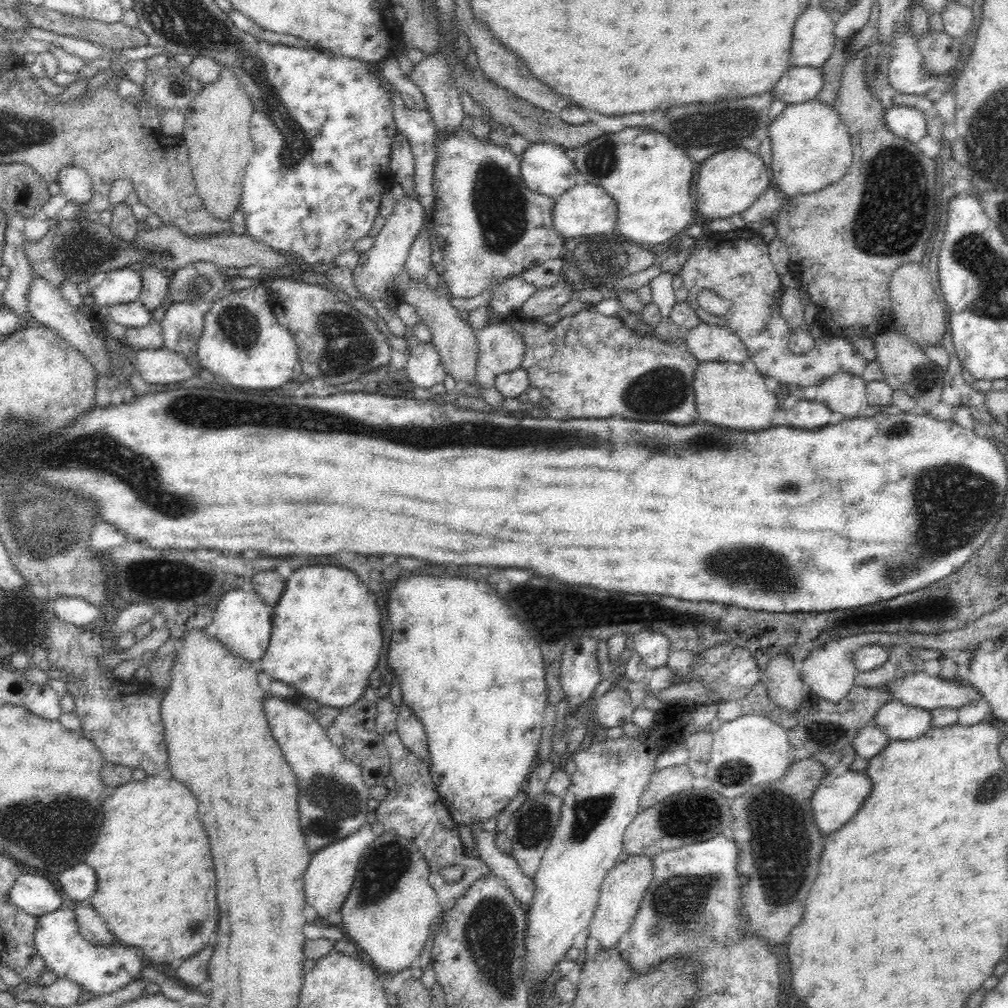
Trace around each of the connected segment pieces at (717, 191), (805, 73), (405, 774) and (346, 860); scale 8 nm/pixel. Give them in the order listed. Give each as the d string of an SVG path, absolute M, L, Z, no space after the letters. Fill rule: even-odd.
M734 147L723 150L701 162L696 186L698 214L703 220L742 214L771 185L768 166L758 153Z
M791 66L774 86L772 94L782 102L798 104L814 100L823 86L823 74L820 68Z
M390 696L377 699L376 730L384 739L388 748L392 770L390 777L394 777L396 788L389 791L384 800L380 801L380 807L375 811L378 823L382 824L385 831L392 832L396 836L407 838L415 843L418 850L429 862L430 884L438 894L438 900L443 911L452 908L460 896L482 876L489 874L488 867L484 866L482 859L474 855L466 855L466 849L462 845L462 840L458 834L458 826L449 814L448 808L444 805L443 799L436 792L432 774L429 766L419 757L409 752L403 746L402 739L397 731L397 714L399 708L394 706ZM452 864L462 864L464 866L464 876L458 882L452 884L446 882L440 874L442 868L452 866Z
M370 825L360 827L350 836L337 840L331 845L311 852L308 868L304 873L304 891L307 904L317 910L318 916L327 917L330 912L339 911L352 889L356 877L359 858L367 846L375 841Z

